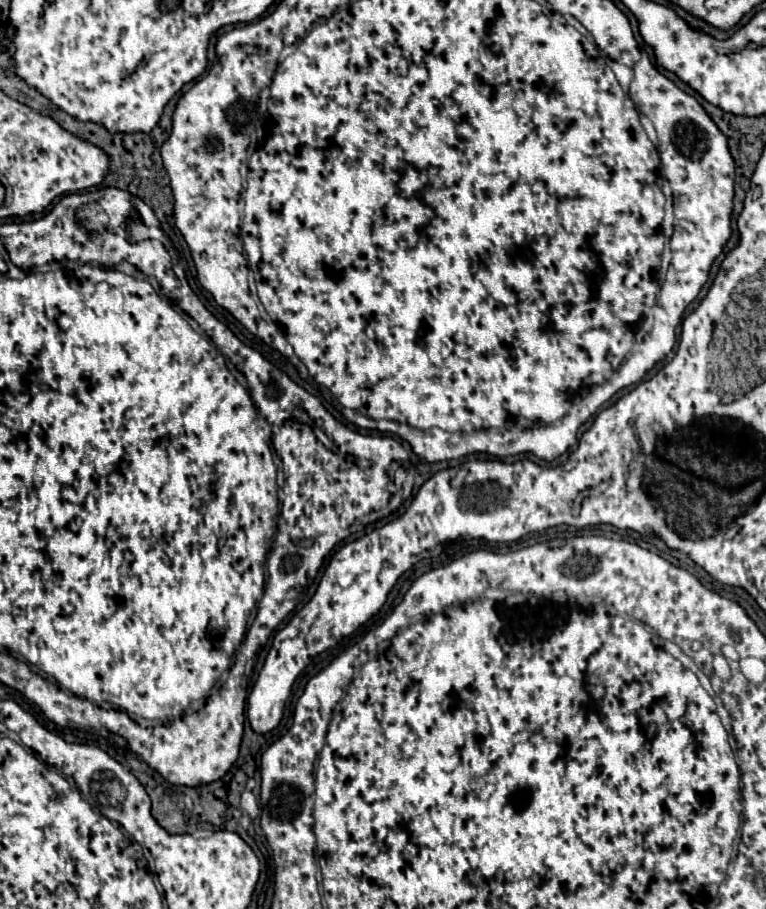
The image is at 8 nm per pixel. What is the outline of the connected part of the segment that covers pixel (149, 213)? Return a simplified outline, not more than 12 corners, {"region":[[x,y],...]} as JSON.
{"region":[[137,202],[137,210],[145,226],[157,226],[153,210],[143,202]]}

